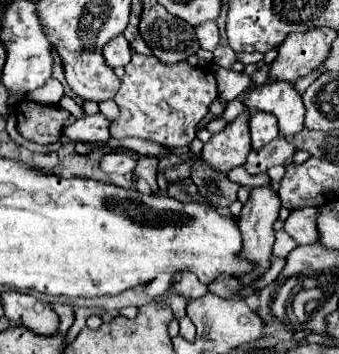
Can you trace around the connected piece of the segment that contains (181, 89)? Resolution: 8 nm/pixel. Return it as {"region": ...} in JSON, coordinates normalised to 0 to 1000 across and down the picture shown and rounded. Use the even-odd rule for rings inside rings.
{"region":[[[407,150],[389,155],[366,195],[372,212],[360,218],[360,246],[336,274],[354,325],[324,347],[324,381],[336,393],[413,387],[513,421],[560,410],[578,387],[578,347],[614,319],[619,291],[643,274],[625,195],[560,189],[549,172],[472,184],[454,155]]]}

